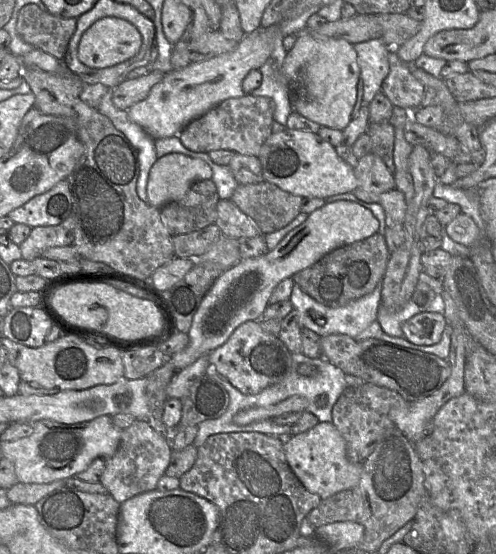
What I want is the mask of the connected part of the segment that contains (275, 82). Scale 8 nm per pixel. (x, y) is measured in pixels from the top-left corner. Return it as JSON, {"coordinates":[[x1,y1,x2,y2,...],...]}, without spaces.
{"coordinates":[[272,25,262,30,272,40,273,50,267,61,259,68,262,76,261,85,250,95,272,99,275,104,273,119,286,127,288,116,293,109,288,89,282,83,281,68,287,54,282,44,284,37,278,25]]}

